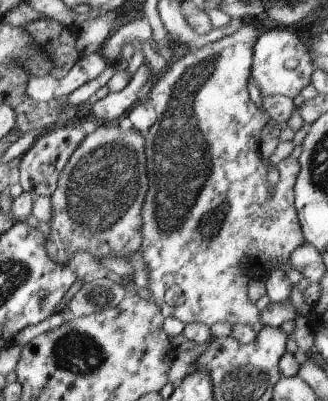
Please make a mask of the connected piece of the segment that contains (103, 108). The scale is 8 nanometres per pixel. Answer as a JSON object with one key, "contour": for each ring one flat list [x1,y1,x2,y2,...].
{"contour":[[148,63,141,64,131,77,131,80,129,80,129,83,121,91,108,93,91,105,90,112,93,117,113,121,119,115,123,115,129,107,133,107,133,104,137,103,139,89,143,87,152,72]]}

